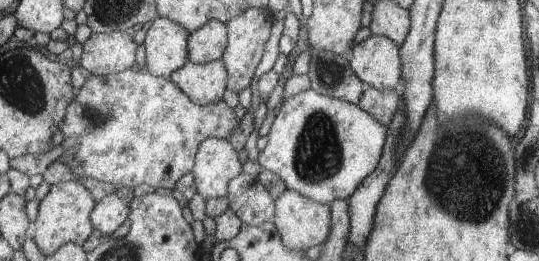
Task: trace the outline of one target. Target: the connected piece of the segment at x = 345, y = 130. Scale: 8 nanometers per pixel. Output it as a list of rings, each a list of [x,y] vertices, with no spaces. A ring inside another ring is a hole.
[[[310,89],[285,100],[278,111],[267,135],[267,146],[259,154],[258,162],[264,169],[278,174],[287,189],[330,206],[335,200],[348,200],[380,165],[390,128],[380,124],[359,104],[321,95]]]

